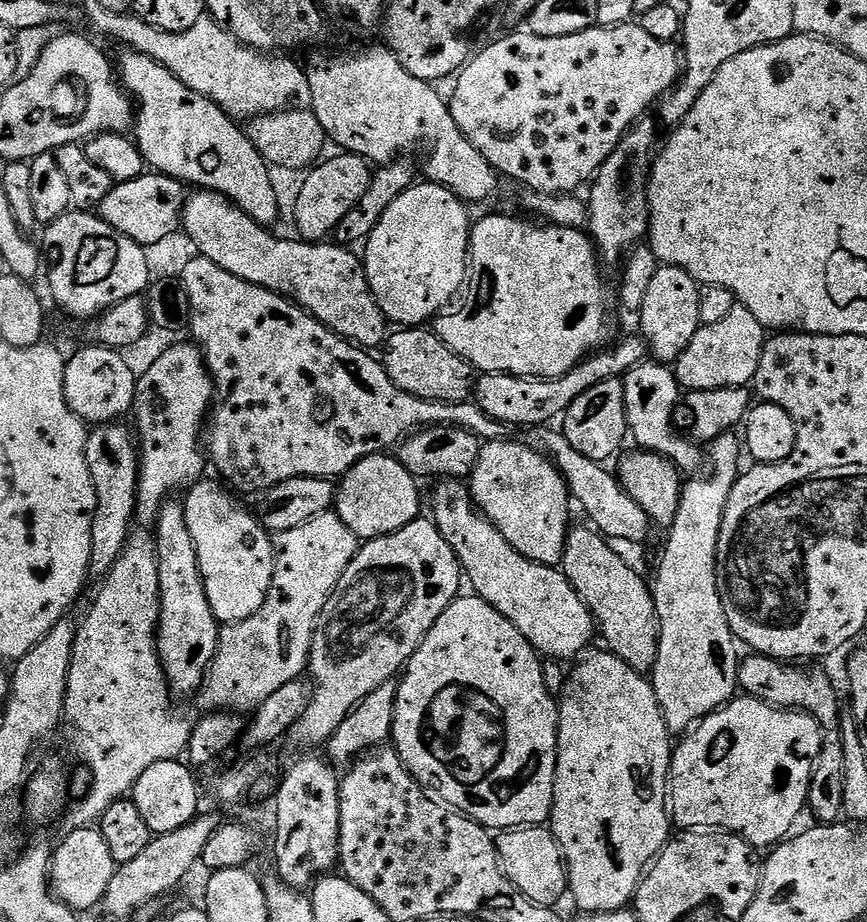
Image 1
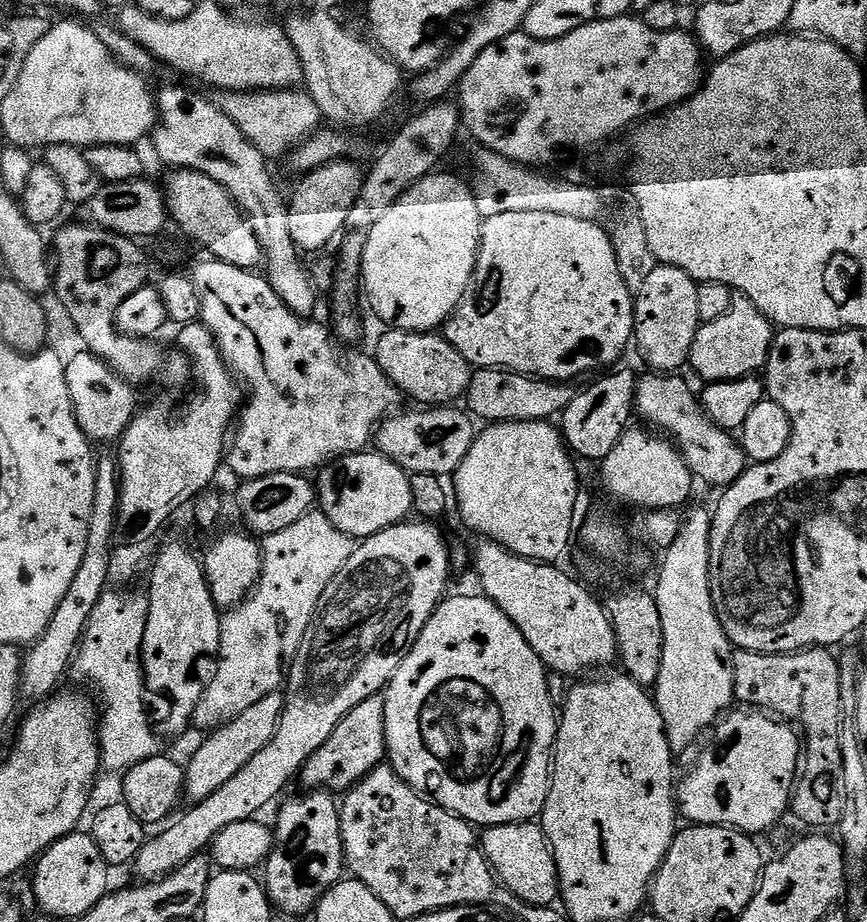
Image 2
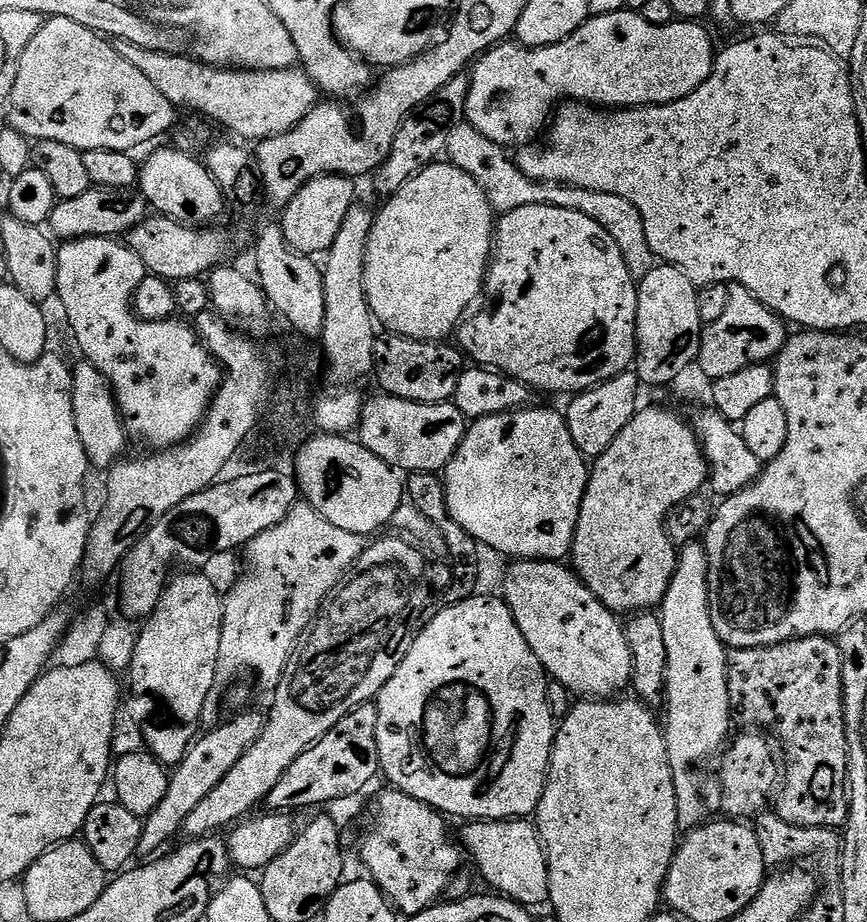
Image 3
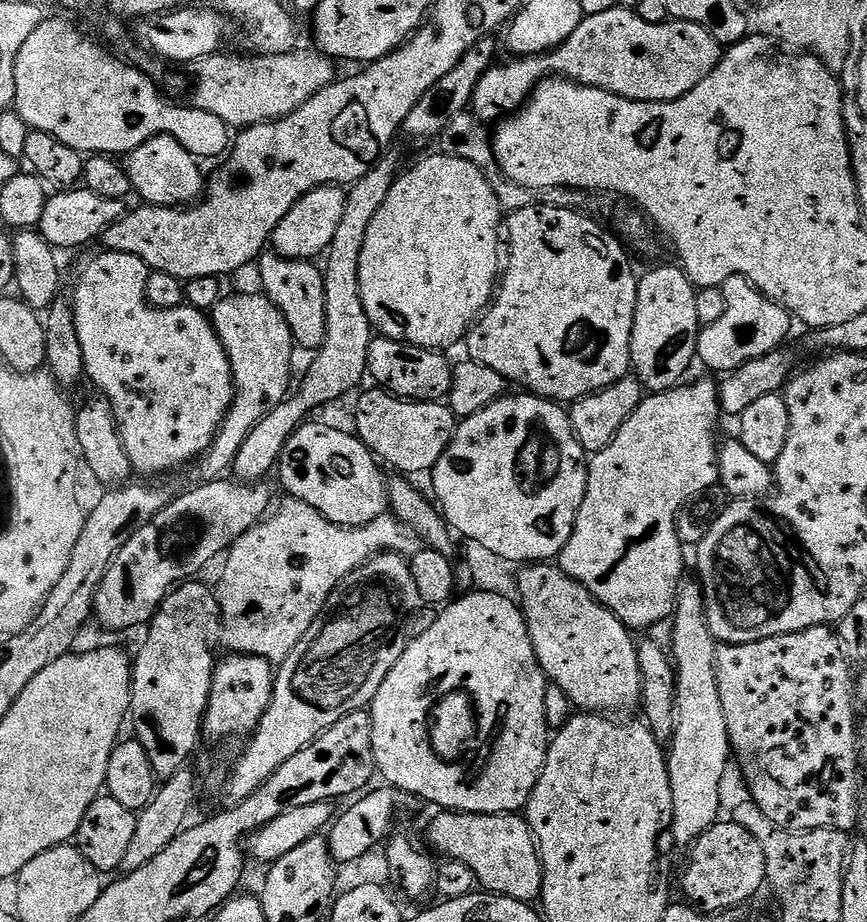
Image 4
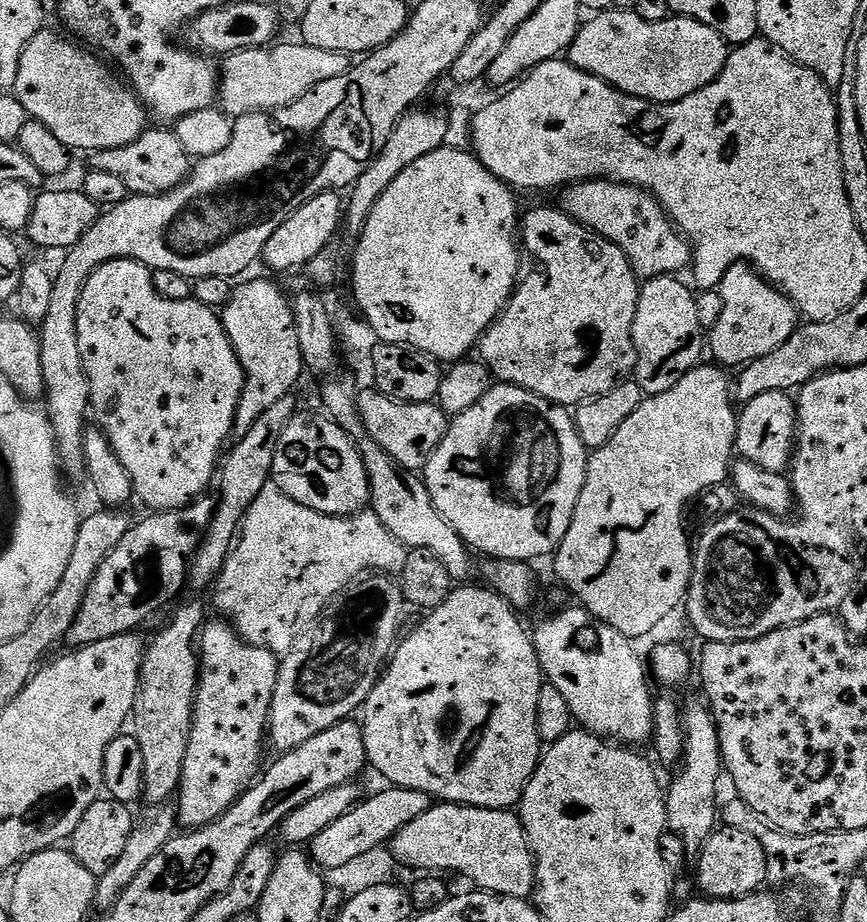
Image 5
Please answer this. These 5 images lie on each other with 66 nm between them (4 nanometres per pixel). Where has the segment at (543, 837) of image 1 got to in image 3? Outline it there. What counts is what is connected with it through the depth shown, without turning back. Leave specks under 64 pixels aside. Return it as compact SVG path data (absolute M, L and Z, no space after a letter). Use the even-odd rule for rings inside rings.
M531 819L482 820L469 823L467 828L467 855L469 852L476 859L476 868L480 871L481 878L492 887L489 889L525 906L549 903L548 855L544 852L544 844Z

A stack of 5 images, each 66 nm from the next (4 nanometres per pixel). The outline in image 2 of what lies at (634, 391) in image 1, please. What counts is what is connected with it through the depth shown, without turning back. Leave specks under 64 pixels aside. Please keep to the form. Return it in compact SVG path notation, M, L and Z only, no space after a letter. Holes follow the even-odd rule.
M641 375L636 382L635 415L641 416L649 429L663 434L675 444L697 481L705 480L715 490L723 490L738 482L746 467L746 457L737 437L711 420L697 393L692 393L691 386L683 380L683 375L647 375Z

